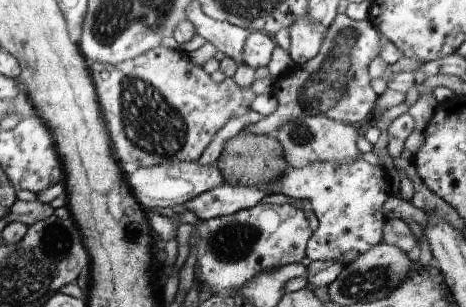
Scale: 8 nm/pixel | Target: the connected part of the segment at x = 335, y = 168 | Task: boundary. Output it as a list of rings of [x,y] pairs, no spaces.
[[[360,157],[357,161],[337,165],[321,162],[303,169],[289,166],[277,181],[275,191],[311,202],[318,227],[307,242],[306,256],[311,261],[339,262],[347,267],[382,241],[382,229],[387,220],[382,207],[391,196],[392,182],[387,170]]]

